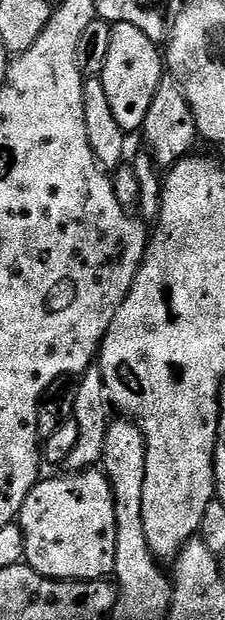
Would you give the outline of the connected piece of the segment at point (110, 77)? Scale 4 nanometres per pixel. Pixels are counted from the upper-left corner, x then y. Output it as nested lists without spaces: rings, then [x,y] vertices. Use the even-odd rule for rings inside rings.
[[[129,23],[112,24],[110,50],[106,56],[106,65],[98,78],[106,85],[106,97],[110,100],[110,110],[114,113],[118,125],[126,133],[139,132],[146,121],[146,112],[154,102],[154,93],[166,77],[166,59],[161,48],[138,25]]]

